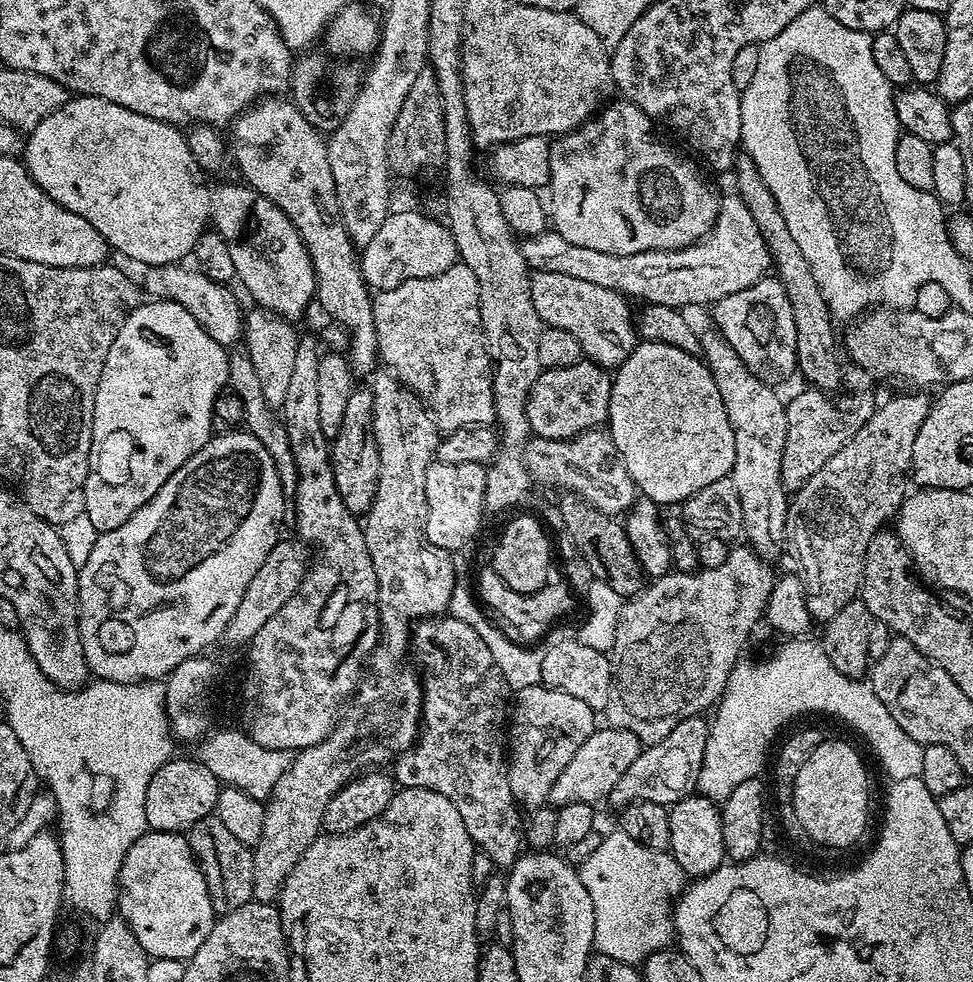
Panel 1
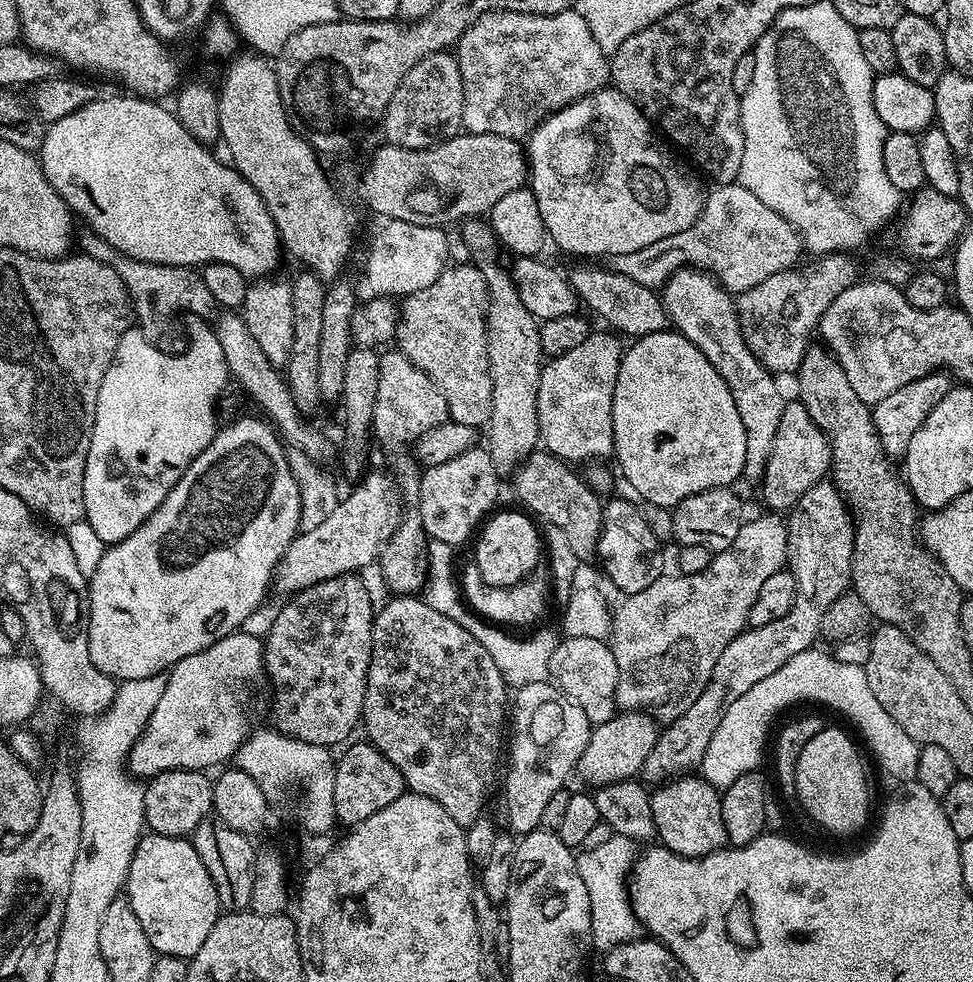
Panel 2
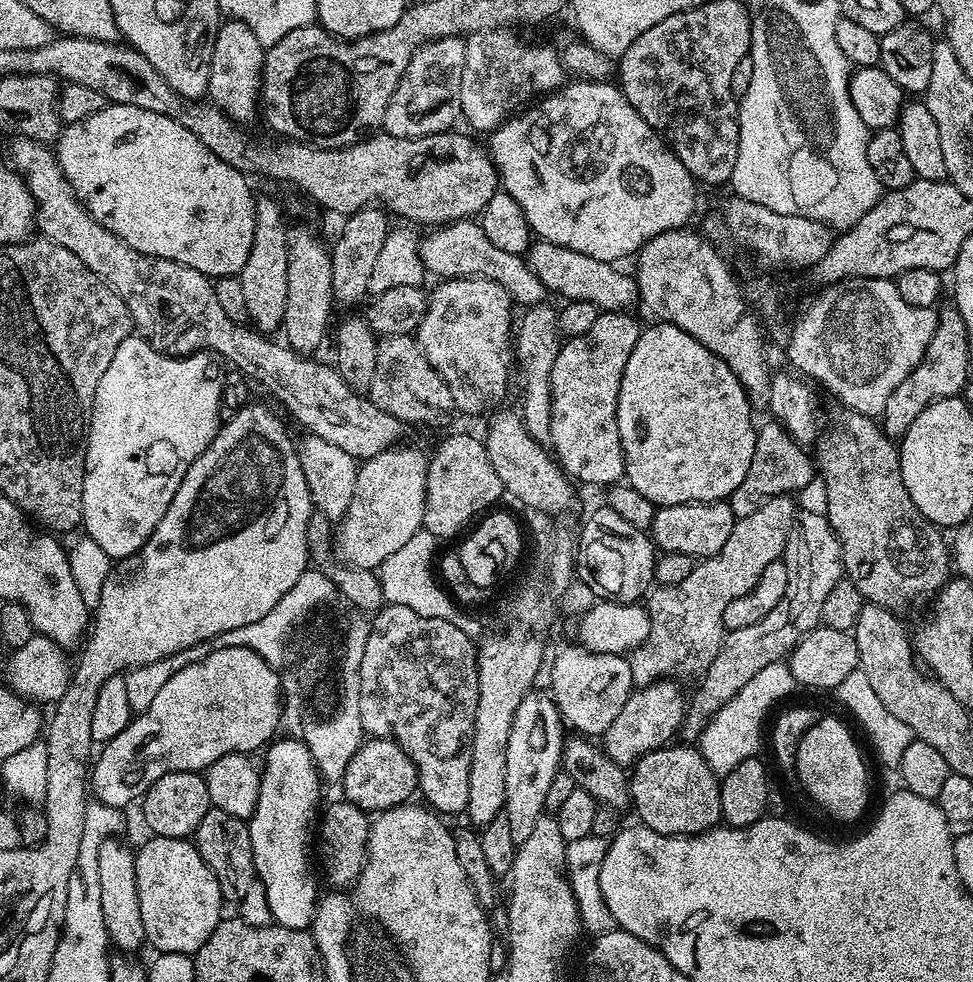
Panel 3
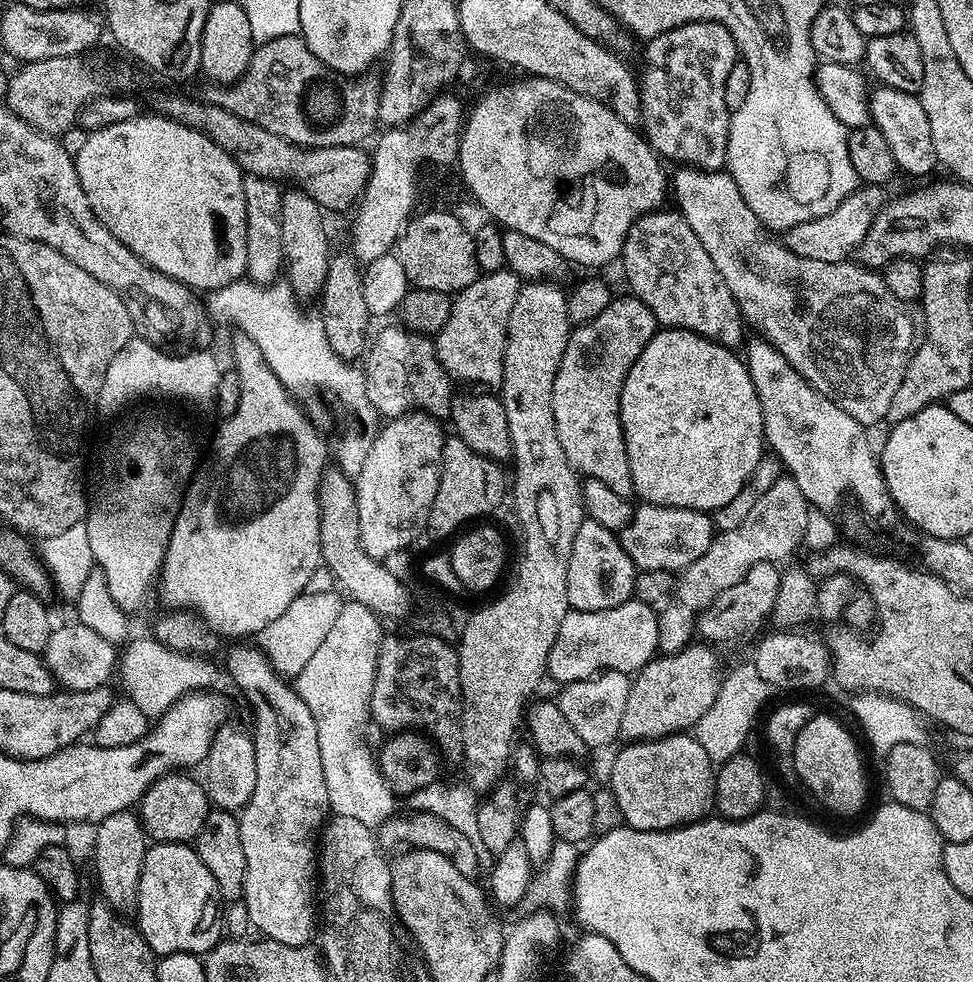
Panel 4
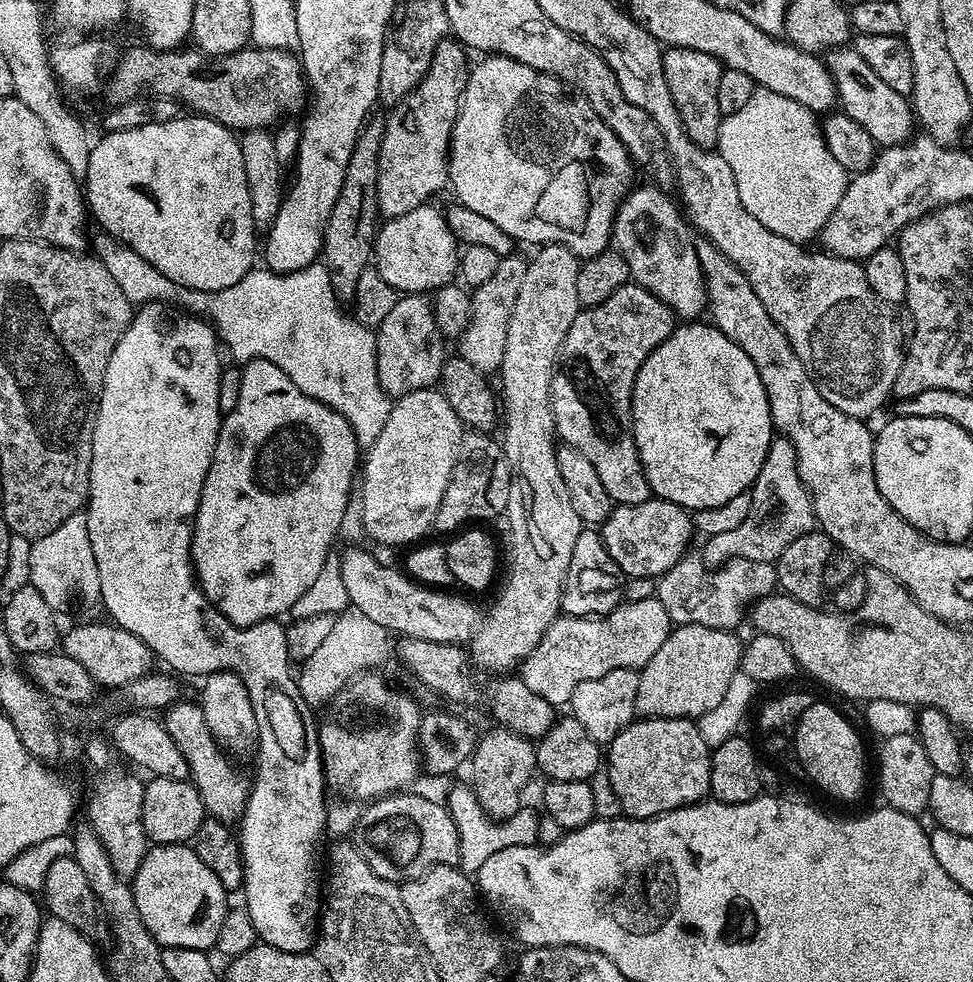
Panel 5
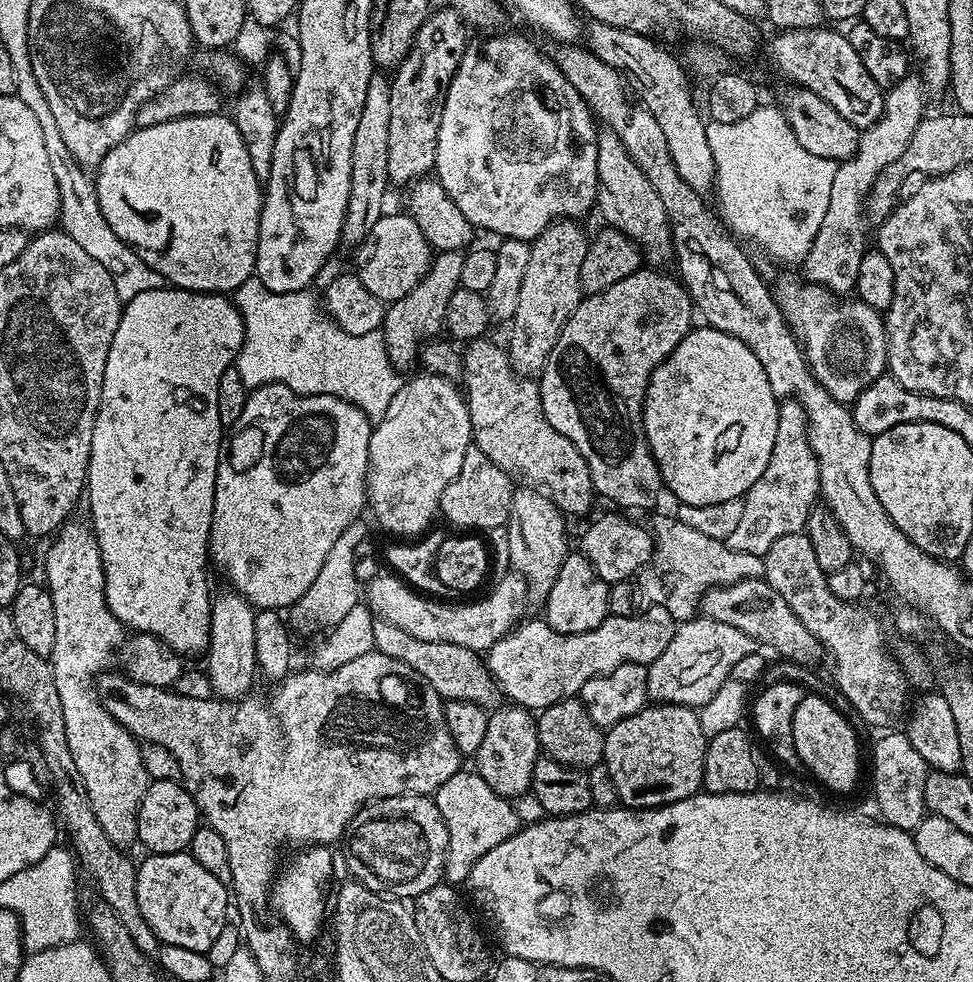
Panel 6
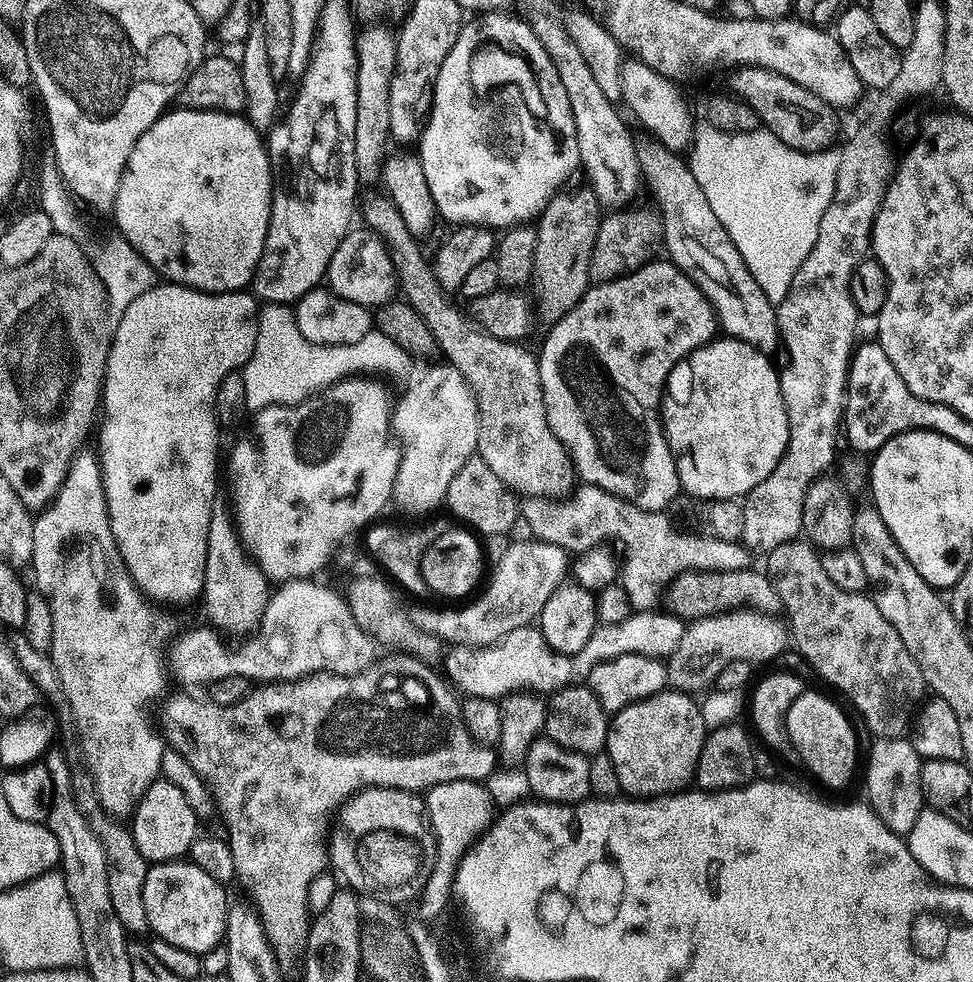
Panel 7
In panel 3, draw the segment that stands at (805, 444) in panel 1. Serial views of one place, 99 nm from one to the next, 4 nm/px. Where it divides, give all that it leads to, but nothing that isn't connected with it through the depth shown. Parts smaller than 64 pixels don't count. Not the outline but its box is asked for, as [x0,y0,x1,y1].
[730,422,814,518]

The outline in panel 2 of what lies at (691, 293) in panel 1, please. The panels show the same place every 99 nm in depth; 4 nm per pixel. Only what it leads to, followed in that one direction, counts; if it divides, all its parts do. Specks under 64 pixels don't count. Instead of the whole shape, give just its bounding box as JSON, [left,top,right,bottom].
[610,182,802,294]

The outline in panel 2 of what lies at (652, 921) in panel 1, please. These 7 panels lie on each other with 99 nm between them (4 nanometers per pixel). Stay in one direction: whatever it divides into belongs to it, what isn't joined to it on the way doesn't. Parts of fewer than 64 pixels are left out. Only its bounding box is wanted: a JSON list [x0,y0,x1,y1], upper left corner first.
[576,851,642,950]

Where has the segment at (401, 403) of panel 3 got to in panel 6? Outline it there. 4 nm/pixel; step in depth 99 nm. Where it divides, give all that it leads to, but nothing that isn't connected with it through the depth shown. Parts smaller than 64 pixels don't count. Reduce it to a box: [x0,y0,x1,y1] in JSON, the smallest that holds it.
[382,252,464,370]

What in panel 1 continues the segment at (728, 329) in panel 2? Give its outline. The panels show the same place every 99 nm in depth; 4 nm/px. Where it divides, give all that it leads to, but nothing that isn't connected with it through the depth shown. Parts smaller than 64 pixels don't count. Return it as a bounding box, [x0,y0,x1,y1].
[698,331,790,561]

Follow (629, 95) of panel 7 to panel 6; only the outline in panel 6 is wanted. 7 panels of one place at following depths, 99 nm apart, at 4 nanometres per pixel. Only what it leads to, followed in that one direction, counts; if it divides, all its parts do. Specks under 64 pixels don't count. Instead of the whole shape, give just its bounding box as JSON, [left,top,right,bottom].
[586,20,716,194]

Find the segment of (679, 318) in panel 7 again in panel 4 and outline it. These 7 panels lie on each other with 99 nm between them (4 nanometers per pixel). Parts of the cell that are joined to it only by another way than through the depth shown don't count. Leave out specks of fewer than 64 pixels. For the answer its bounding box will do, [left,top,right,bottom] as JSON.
[554,294,657,497]

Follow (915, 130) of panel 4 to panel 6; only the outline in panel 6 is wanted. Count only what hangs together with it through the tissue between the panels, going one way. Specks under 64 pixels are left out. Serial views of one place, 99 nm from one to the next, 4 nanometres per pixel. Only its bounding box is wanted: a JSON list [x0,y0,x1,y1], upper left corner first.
[768,26,885,130]

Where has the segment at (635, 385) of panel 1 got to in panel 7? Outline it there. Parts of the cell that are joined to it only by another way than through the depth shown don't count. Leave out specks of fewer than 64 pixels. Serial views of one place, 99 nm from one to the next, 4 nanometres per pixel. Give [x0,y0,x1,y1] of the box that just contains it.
[660,338,788,500]

